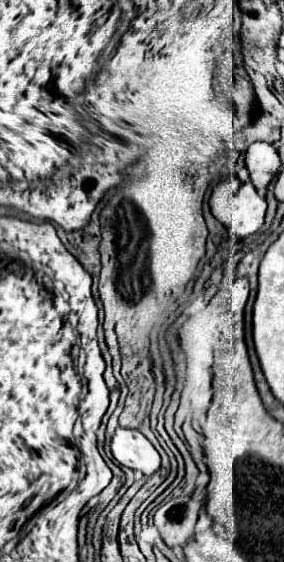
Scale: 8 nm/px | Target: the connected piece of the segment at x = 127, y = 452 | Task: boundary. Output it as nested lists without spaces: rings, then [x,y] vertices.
[[[118,427],[112,437],[112,453],[116,461],[128,469],[152,475],[160,469],[160,455],[154,445],[136,429]]]

